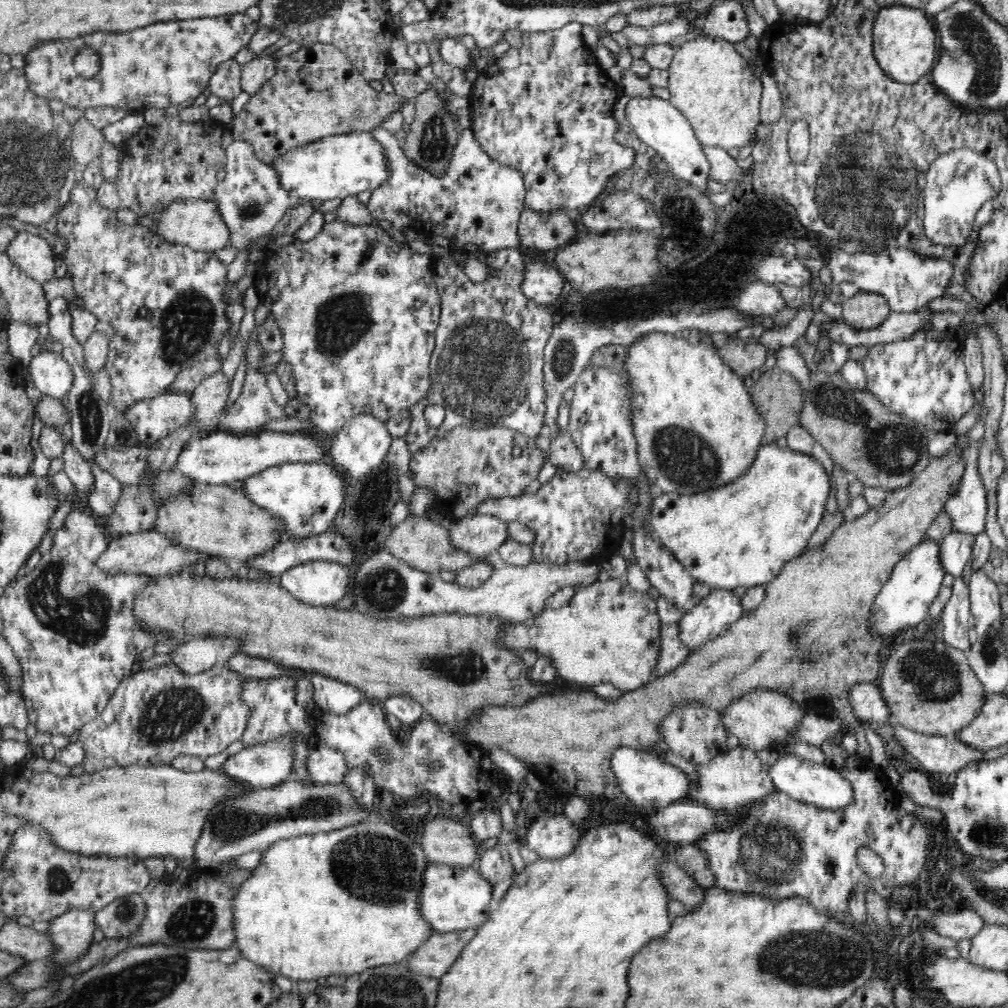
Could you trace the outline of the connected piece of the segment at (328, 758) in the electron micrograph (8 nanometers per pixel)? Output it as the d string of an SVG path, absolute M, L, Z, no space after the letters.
M322 743L309 752L308 765L310 778L322 785L344 783L349 768L340 751Z

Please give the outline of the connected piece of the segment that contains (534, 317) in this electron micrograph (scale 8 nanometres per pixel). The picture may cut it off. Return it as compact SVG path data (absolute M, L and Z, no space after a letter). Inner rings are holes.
M479 248L478 260L484 262L488 270L488 278L482 283L474 283L468 279L468 276L464 273L464 262L466 262L466 256L464 255L464 249L451 249L445 256L434 256L431 260L432 281L436 287L440 303L441 312L439 316L439 325L435 332L434 350L429 364L430 371L430 387L427 390L427 394L417 403L411 406L410 416L412 416L412 422L410 422L410 430L404 436L406 442L408 442L408 450L411 454L419 452L420 448L426 445L426 442L430 441L432 437L440 437L446 433L447 430L454 429L455 427L470 427L474 429L480 429L482 427L504 427L511 431L515 429L516 432L529 438L537 438L545 426L546 416L546 392L543 381L542 366L543 366L543 352L545 349L546 340L550 336L553 328L552 312L550 312L550 306L546 304L538 304L533 300L530 300L521 289L522 280L524 280L524 273L522 272L522 257L524 255L523 250L519 248L496 248L496 249L484 249ZM430 404L440 405L445 408L446 417L442 425L433 429L429 426L428 422L424 418L424 411Z

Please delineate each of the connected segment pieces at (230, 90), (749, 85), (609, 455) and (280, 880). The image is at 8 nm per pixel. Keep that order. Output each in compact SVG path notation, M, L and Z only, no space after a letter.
M234 59L222 62L216 66L216 70L208 80L207 88L210 88L211 94L218 96L222 102L231 103L240 92L240 68Z
M698 36L675 49L667 70L669 101L686 117L701 145L720 147L728 151L730 148L742 149L750 142L756 126L761 122L763 84L761 77L756 78L746 60L736 52L735 44L712 36Z
M588 364L572 390L570 421L565 434L579 448L583 465L588 469L602 470L608 476L638 476L642 469L635 455L627 388L622 386L622 375L618 375L618 369Z
M368 818L354 825L330 832L317 832L292 837L288 840L276 840L274 844L270 844L260 853L262 853L260 864L252 869L252 876L240 884L240 889L235 890L235 894L231 898L230 922L235 937L234 947L242 953L242 958L264 967L271 974L282 974L282 976L287 976L296 982L299 980L319 980L322 982L334 980L340 975L350 976L380 964L402 962L406 960L406 956L410 952L414 952L433 934L430 925L422 919L422 915L419 915L419 908L416 908L416 897L419 896L423 870L426 869L428 860L422 847L414 839L400 828L394 827L384 820Z

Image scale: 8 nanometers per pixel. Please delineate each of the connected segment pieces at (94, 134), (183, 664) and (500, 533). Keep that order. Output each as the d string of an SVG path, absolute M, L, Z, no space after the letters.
M84 115L73 125L71 132L71 155L75 164L86 164L98 158L104 144L100 128L92 125Z
M190 639L170 654L171 666L179 672L196 675L214 666L221 666L238 653L238 643L232 639Z
M472 515L452 520L447 529L450 546L475 559L485 558L508 537L507 523L494 515Z

